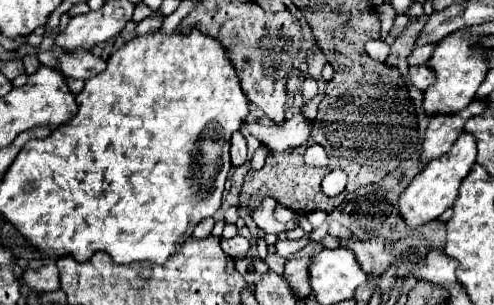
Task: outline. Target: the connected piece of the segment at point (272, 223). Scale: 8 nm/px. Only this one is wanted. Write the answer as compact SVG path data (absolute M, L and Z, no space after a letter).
M272 197L267 198L271 199L263 200L259 208L252 214L253 220L258 227L260 227L265 233L271 234L279 234L299 227L301 219L301 216L299 215L287 224L279 223L273 215L277 202Z

